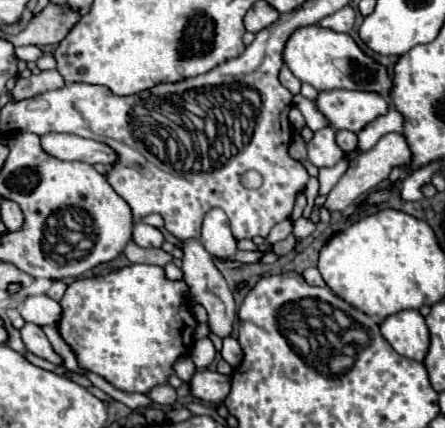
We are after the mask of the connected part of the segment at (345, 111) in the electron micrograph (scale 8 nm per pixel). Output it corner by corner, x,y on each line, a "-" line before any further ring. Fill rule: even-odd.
354,90
320,92
316,98
316,108
328,120
330,128
350,130
354,134
362,132
364,126
390,110
384,96

